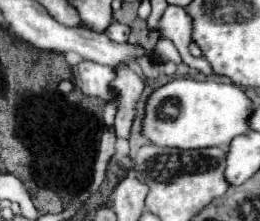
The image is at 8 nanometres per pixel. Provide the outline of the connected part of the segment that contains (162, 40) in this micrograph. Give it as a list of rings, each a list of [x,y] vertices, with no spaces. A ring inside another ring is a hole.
[[[159,31],[159,39],[157,39],[157,43],[155,43],[155,49],[157,49],[157,53],[161,55],[161,59],[163,59],[163,61],[181,63],[179,51],[175,49],[175,45],[173,45],[167,37],[163,37],[163,35],[161,35],[161,31]]]

